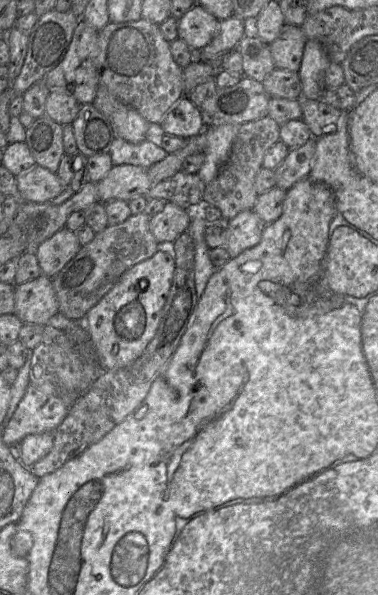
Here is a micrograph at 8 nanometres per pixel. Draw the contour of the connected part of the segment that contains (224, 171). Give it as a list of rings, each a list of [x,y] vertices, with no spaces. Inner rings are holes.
[[[268,115],[240,124],[228,160],[219,168],[214,179],[204,186],[203,204],[217,207],[221,211],[222,217],[228,220],[231,220],[242,211],[253,210],[259,195],[255,189],[257,173],[262,168],[266,151],[279,140],[280,125]]]

